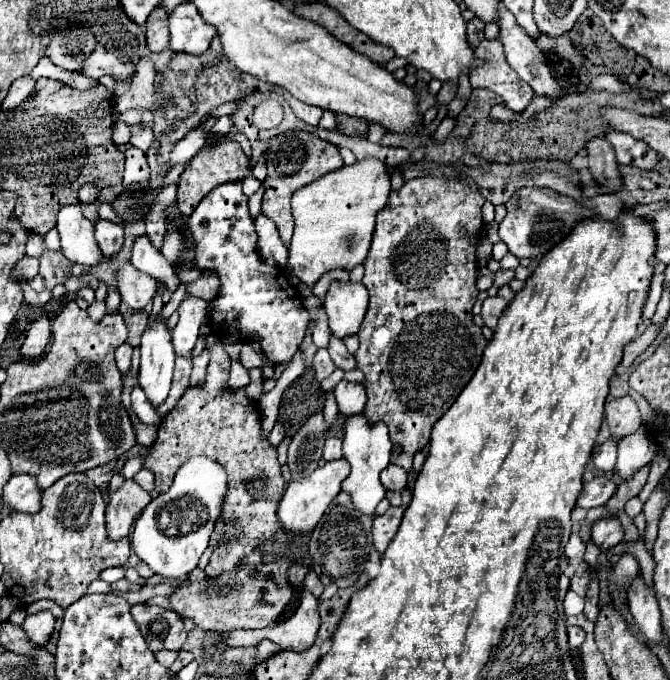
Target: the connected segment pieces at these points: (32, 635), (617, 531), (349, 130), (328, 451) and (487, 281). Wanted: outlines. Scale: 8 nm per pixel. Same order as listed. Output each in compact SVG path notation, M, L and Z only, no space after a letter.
M38 611L34 615L26 615L22 629L34 645L46 645L48 637L54 631L54 615L50 611Z
M604 517L592 525L592 541L600 551L610 549L622 541L622 525L618 517Z
M342 113L336 115L336 125L338 125L338 131L340 131L340 133L346 133L346 135L366 137L366 131L368 131L366 119L350 117L350 115L342 115Z
M338 437L326 439L324 449L322 449L322 459L324 459L324 461L332 461L332 459L342 457L342 443L340 443L340 441L342 441L342 439L338 439Z
M483 267L478 271L476 286L480 291L487 291L493 285L494 272Z

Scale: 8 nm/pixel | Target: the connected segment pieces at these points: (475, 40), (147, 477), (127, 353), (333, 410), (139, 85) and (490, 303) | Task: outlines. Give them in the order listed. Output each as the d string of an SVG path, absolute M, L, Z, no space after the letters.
M474 17L468 21L468 43L472 43L472 47L476 47L482 39L484 39L484 21Z
M140 469L140 471L134 475L134 481L136 481L144 491L152 491L152 489L154 489L154 475L152 475L150 471Z
M122 343L116 349L116 363L118 363L118 369L122 373L126 373L130 369L130 357L132 357L132 347L128 343Z
M332 389L326 392L326 401L323 412L326 424L329 427L332 427L340 415Z
M142 57L136 65L136 73L132 79L130 89L116 97L116 111L124 113L128 109L136 109L136 107L144 107L144 109L156 109L156 97L154 97L154 75L156 69L152 65L152 61L148 61L146 57Z
M488 297L484 303L482 303L482 319L484 323L490 327L490 329L496 329L496 321L500 317L500 313L506 309L508 301L506 299L500 299L500 297Z

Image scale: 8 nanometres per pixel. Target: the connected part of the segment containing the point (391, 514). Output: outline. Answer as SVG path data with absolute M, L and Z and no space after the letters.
M390 507L384 515L376 515L374 517L374 525L372 525L372 539L374 539L374 547L376 551L382 555L386 551L386 547L390 545L390 541L394 539L400 521L402 521L404 509L402 507Z

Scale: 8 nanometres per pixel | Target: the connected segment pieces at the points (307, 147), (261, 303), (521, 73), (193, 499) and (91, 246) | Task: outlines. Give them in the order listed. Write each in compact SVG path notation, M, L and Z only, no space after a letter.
M286 131L286 133L272 137L268 141L268 151L264 153L264 157L266 157L268 175L262 181L262 185L264 185L262 215L266 215L268 219L272 219L276 223L284 245L288 245L292 239L292 215L290 215L292 193L298 187L304 187L304 185L316 181L318 177L340 169L344 163L338 153L338 147L334 147L332 143L326 143L318 135L306 133L306 131Z
M230 181L230 183L222 183L222 185L214 187L190 215L188 229L194 239L198 269L214 269L220 279L220 291L208 307L212 331L220 337L236 335L242 341L256 333L256 335L260 335L262 347L272 363L282 363L282 361L290 359L298 351L298 347L304 339L306 323L310 317L308 317L308 311L302 307L300 295L292 293L292 285L288 283L286 277L280 277L280 269L270 267L264 261L260 261L260 255L256 253L254 221L248 215L248 197L242 193L242 183Z
M502 1L498 3L498 27L498 39L502 41L506 59L518 77L526 81L536 95L560 95L562 89L554 81L544 55L538 51L534 39L516 23L516 17L504 7Z
M208 457L186 461L172 487L152 499L134 523L132 549L156 573L172 579L186 579L198 565L200 555L208 547L210 531L220 515L220 505L226 495L226 473Z
M66 205L58 211L56 229L60 233L62 253L82 265L96 265L102 259L98 243L94 243L94 225L88 221L78 205Z

